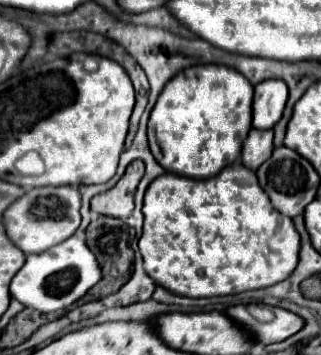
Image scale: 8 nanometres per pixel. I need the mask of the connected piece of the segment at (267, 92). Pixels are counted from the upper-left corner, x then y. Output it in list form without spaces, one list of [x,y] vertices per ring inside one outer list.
[[[268,79],[254,87],[252,125],[256,129],[272,129],[282,117],[288,101],[288,87],[280,79]]]

